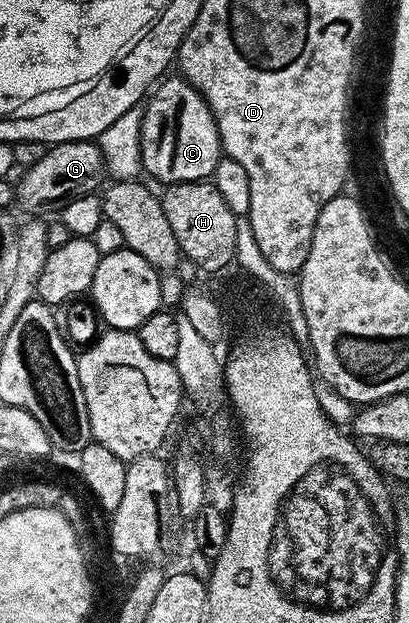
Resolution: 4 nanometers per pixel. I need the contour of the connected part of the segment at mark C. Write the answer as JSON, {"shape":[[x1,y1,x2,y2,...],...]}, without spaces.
{"shape":[[182,76,170,77,154,86,145,101,147,109,142,110,143,169,162,183,207,181,214,174,221,156,215,116,198,89,193,88]]}

